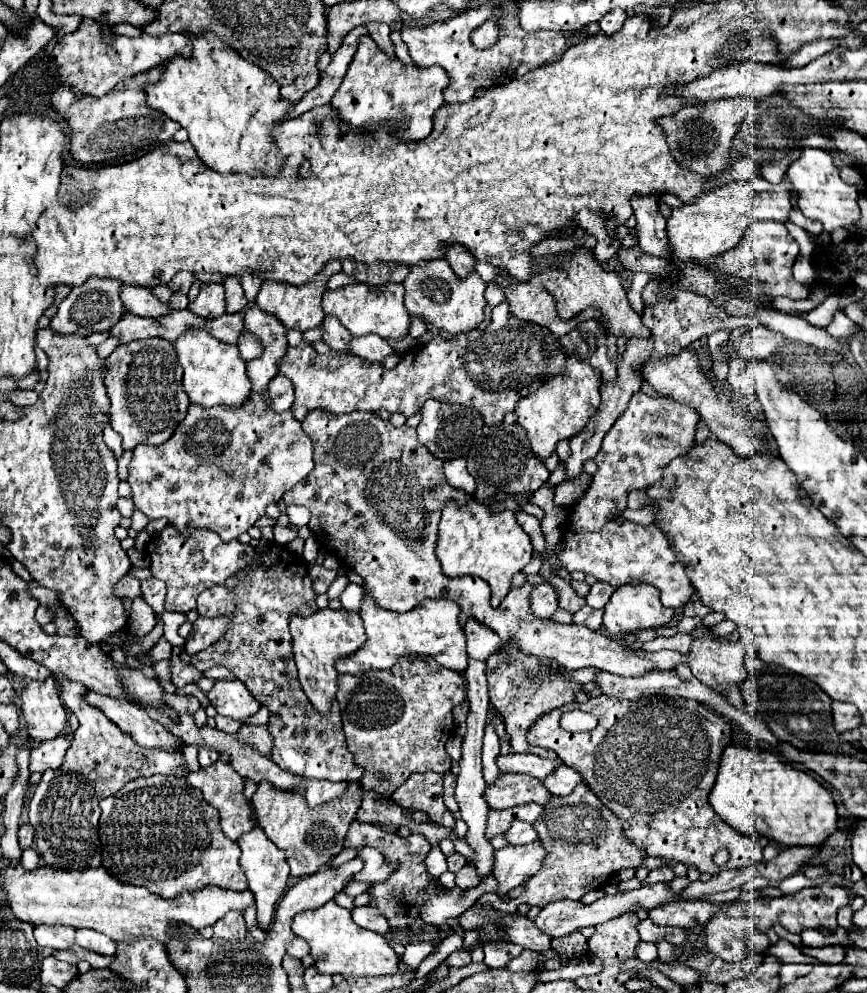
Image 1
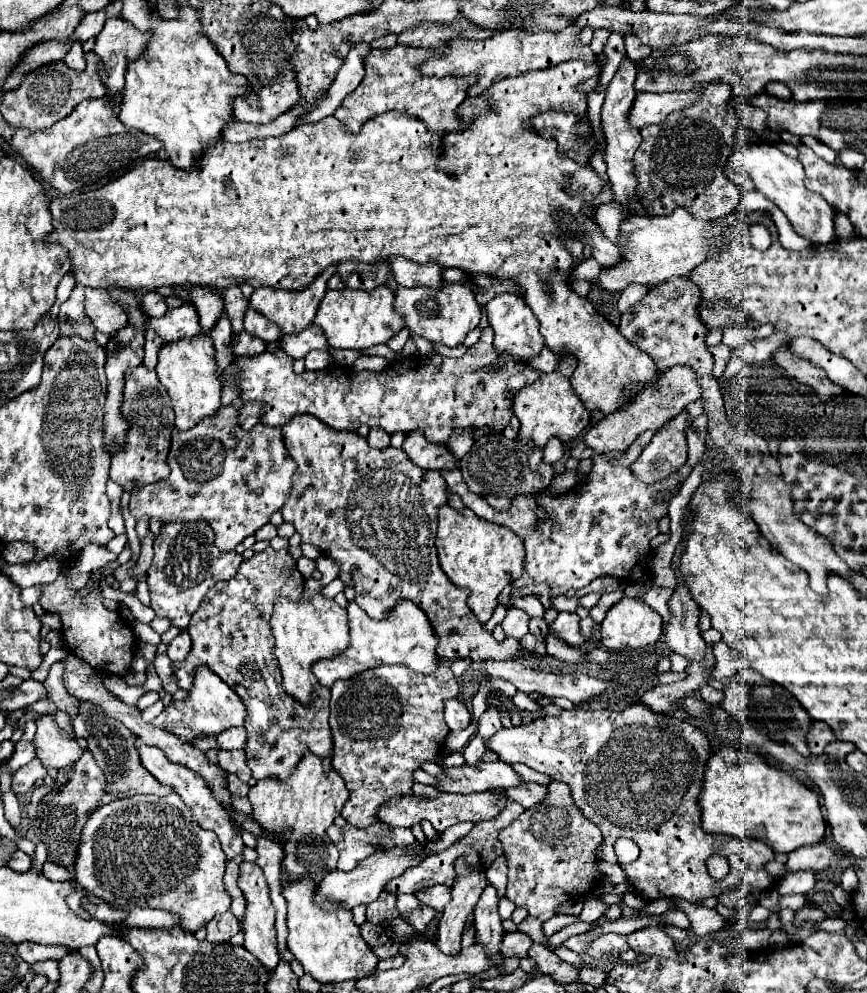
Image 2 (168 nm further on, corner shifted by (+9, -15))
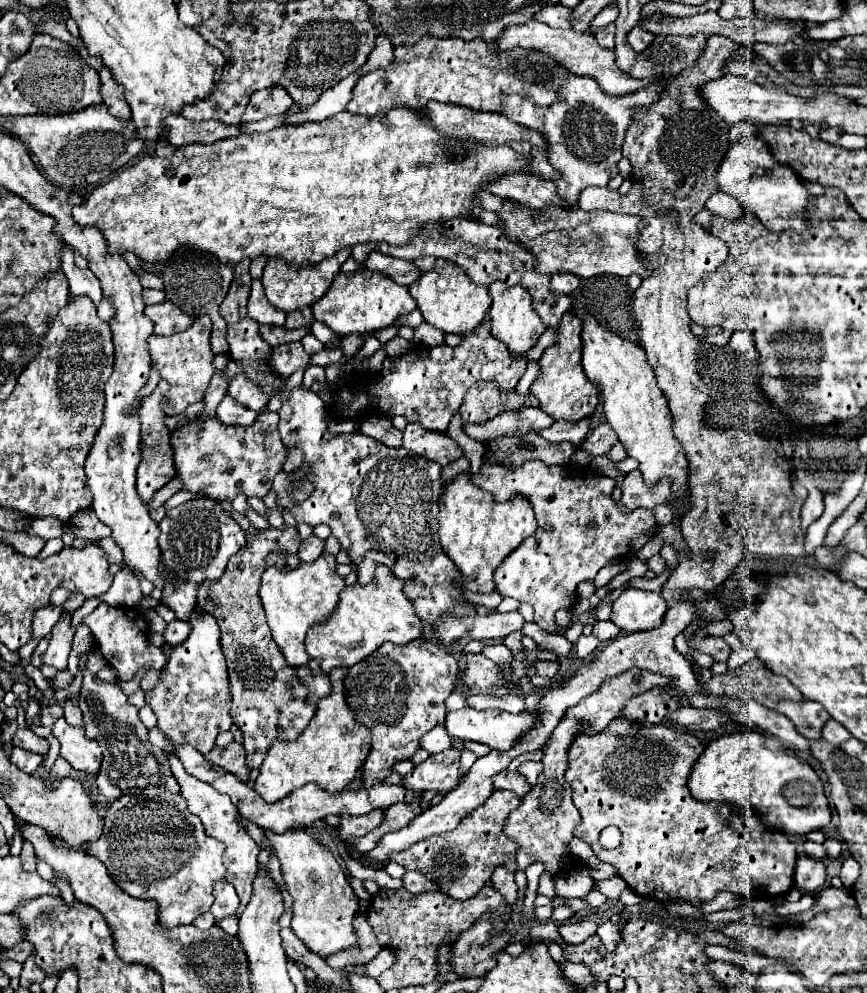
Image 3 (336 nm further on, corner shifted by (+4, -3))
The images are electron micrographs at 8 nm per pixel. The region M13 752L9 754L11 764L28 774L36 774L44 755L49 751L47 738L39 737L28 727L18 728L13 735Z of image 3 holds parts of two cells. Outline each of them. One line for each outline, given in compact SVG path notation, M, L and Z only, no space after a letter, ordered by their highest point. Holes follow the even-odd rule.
M28 727L18 728L13 735L13 746L23 749L25 751L31 751L31 753L37 753L38 755L47 755L49 751L49 743L47 738L39 737L35 731Z
M14 747L13 752L9 756L11 764L28 774L36 774L38 767L40 767L39 764L43 761L41 755L17 747Z

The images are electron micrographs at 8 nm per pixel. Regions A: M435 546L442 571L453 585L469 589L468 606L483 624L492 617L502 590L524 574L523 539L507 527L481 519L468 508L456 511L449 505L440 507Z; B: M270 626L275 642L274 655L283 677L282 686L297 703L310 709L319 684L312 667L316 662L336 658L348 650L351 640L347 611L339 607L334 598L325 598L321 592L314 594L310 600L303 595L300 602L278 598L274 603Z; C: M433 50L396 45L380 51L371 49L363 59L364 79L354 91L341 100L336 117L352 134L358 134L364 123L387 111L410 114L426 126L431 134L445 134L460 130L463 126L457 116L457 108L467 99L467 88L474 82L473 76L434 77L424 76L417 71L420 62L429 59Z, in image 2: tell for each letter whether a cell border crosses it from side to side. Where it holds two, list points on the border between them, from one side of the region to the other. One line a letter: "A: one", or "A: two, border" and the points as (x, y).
A: one
B: one
C: one

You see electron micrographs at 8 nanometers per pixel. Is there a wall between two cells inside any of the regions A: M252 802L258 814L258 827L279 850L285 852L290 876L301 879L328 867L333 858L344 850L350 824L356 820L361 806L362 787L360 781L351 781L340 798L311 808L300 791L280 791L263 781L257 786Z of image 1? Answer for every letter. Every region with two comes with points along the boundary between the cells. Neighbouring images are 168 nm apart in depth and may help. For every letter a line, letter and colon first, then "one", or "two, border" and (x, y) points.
A: one

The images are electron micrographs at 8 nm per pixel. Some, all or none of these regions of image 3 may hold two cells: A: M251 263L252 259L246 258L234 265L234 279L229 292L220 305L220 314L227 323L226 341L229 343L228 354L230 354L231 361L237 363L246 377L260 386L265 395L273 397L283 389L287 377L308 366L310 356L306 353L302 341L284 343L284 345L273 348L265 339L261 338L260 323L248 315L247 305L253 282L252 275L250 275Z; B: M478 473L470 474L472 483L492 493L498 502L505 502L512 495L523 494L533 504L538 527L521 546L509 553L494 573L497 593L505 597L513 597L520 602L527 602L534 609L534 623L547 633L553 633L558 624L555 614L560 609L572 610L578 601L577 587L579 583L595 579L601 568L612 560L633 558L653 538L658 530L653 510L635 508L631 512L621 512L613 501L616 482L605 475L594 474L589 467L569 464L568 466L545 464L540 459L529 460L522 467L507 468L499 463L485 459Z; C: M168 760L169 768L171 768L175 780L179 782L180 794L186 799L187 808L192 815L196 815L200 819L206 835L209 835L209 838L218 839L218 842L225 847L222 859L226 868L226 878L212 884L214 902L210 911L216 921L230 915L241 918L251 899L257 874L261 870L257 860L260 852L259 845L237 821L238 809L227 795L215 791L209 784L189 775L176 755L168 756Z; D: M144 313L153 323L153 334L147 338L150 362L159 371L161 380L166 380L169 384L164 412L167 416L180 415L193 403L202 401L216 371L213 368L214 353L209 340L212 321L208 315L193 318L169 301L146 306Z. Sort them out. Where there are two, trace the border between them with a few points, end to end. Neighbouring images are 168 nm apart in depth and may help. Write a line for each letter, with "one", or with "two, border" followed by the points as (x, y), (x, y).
A: two, border (274, 348), (269, 359), (270, 367), (276, 373), (286, 378)
B: one
C: two, border (226, 877), (234, 887), (239, 899), (236, 914)
D: two, border (193, 318), (192, 323), (179, 332), (170, 335), (153, 334)

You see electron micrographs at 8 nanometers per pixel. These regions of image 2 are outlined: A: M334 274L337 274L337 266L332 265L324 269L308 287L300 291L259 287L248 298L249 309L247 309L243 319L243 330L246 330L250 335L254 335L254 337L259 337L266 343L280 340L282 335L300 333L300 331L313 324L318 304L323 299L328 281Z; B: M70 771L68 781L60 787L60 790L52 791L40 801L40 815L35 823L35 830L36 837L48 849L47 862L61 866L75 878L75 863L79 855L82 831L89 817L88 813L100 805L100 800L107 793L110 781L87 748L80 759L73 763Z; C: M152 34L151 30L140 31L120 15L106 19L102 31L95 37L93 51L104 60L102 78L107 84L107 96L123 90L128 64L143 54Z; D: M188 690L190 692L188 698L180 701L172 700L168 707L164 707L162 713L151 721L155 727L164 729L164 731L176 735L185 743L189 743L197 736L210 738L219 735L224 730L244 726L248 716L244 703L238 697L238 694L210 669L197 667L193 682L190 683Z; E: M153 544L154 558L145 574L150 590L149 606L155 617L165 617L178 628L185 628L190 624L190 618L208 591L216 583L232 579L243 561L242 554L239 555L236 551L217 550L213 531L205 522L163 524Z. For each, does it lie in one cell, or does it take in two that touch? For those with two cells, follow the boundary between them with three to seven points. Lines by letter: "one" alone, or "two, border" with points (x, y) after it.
A: two, border (249, 308), (259, 312), (273, 322), (282, 334)
B: one
C: one
D: one
E: one

